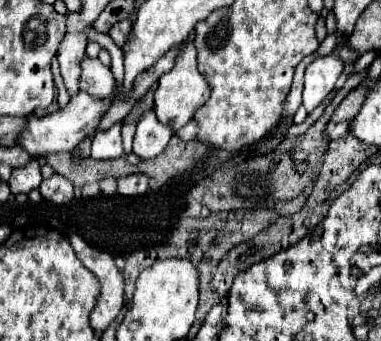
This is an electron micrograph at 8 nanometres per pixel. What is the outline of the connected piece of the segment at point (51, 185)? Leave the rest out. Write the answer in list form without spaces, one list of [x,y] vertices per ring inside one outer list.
[[[54,173],[50,179],[44,179],[38,189],[40,189],[40,193],[46,201],[52,201],[56,205],[68,203],[74,195],[72,193],[72,183],[66,177],[58,175],[58,173]]]

